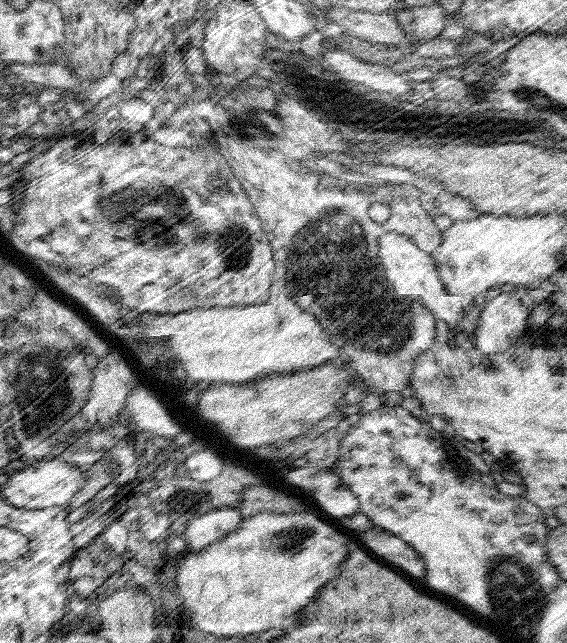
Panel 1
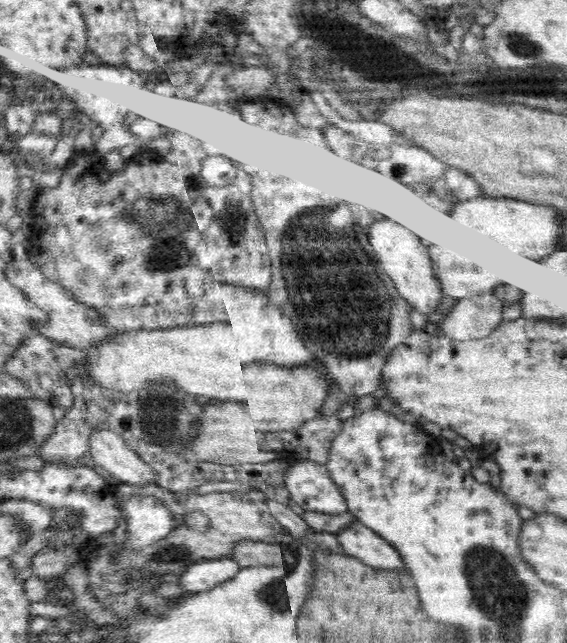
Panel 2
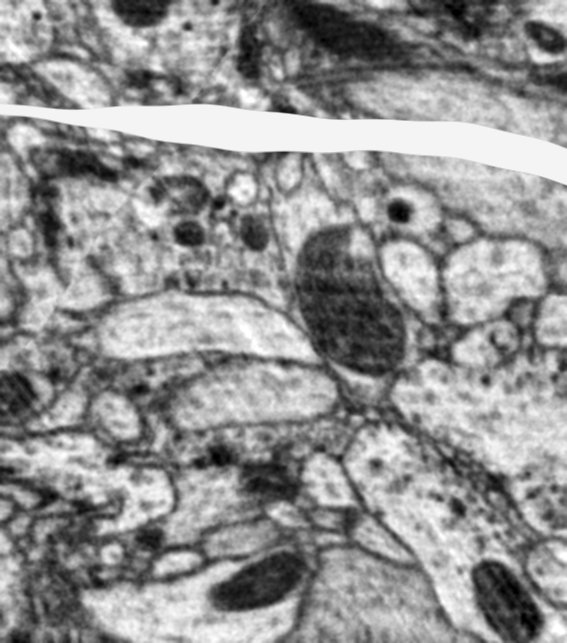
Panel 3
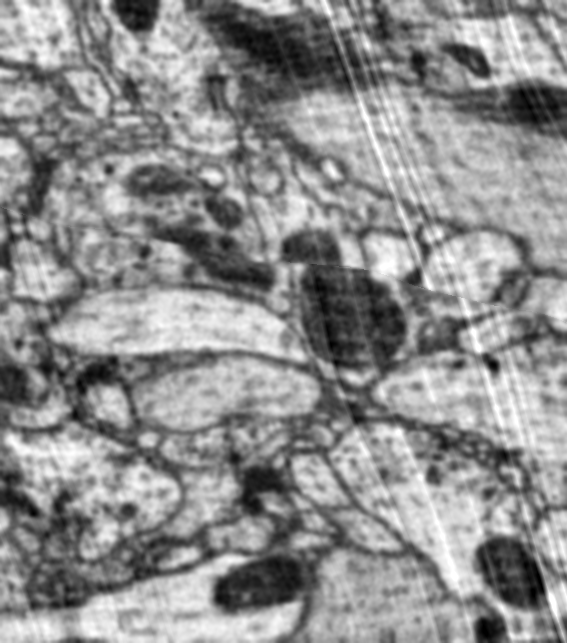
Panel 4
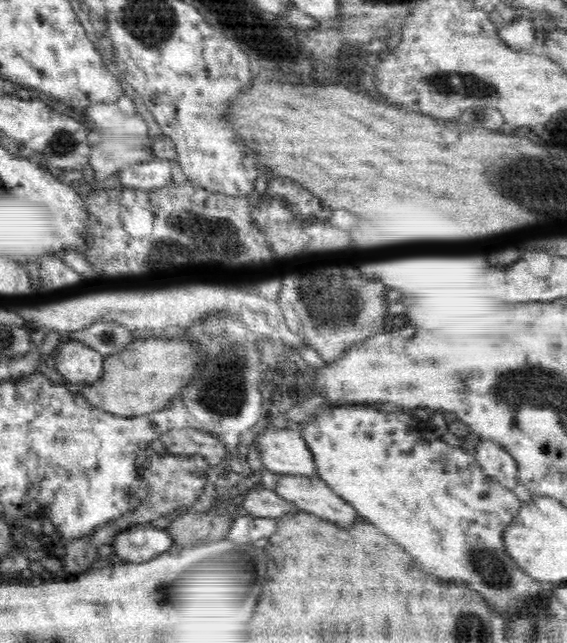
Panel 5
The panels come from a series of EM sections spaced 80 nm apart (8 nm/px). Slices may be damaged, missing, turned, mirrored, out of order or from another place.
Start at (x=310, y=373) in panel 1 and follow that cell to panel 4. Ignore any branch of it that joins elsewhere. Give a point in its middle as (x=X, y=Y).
(x=229, y=387)

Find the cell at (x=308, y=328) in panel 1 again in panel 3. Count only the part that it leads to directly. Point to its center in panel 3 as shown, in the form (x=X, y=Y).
(x=242, y=325)

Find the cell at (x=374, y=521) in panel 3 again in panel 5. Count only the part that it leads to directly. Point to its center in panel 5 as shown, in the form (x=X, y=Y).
(x=313, y=495)

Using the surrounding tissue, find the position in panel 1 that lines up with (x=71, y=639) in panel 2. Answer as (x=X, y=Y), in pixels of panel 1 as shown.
(x=99, y=586)

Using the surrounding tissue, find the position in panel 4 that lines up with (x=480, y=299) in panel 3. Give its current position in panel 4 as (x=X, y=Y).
(x=473, y=282)

